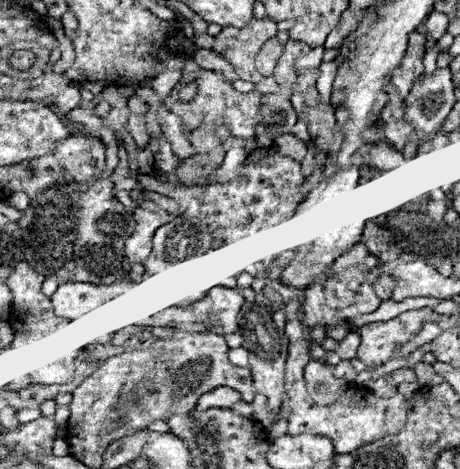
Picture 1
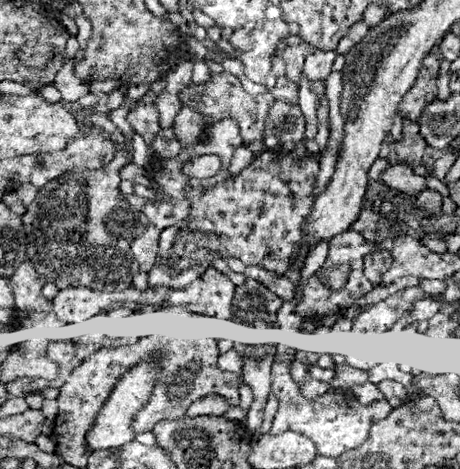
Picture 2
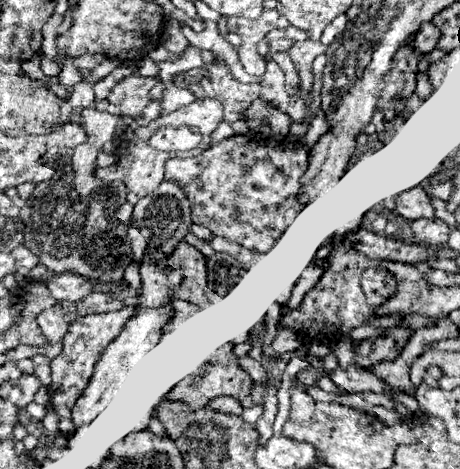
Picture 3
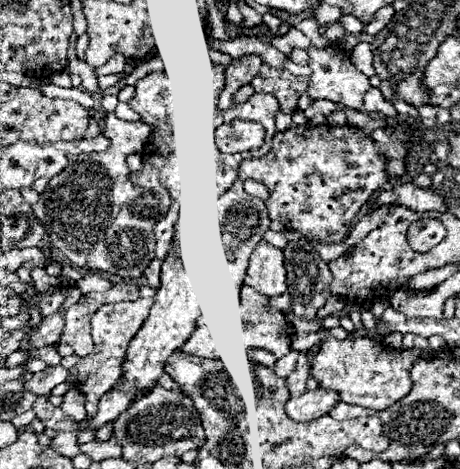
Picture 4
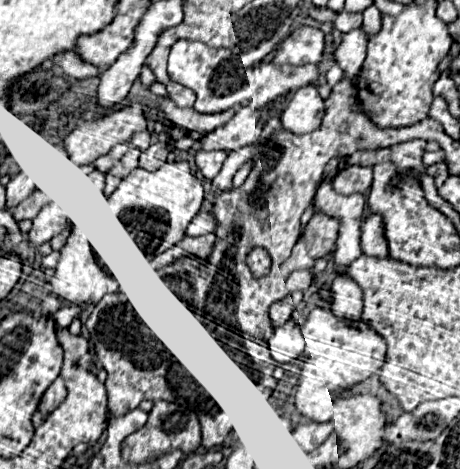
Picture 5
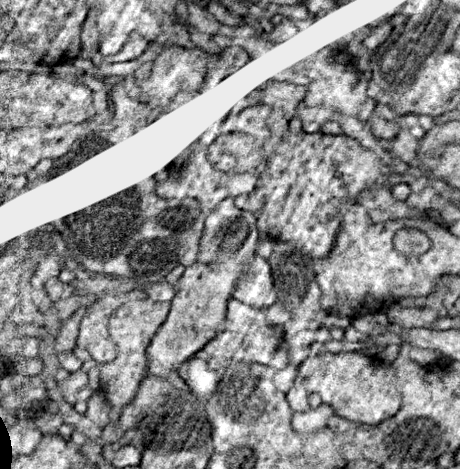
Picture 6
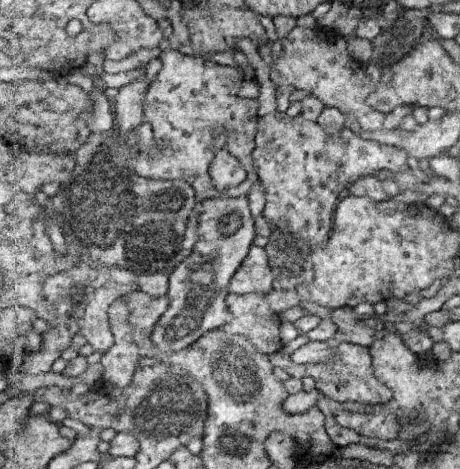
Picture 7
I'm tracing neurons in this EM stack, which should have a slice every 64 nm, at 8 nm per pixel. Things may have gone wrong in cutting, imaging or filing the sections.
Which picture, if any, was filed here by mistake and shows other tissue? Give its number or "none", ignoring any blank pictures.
5

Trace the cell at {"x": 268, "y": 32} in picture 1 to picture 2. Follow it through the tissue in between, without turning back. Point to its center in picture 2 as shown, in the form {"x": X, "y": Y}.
{"x": 257, "y": 45}

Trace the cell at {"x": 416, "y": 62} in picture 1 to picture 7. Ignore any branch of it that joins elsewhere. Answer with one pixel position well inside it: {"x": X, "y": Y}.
{"x": 427, "y": 77}

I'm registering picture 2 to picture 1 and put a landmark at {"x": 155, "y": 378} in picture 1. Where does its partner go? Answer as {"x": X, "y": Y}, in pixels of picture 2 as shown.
{"x": 145, "y": 387}

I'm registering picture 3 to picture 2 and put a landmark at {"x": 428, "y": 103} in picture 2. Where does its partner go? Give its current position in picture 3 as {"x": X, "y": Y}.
{"x": 407, "y": 93}

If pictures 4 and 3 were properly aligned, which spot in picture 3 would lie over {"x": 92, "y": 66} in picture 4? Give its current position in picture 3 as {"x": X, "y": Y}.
{"x": 68, "y": 55}

